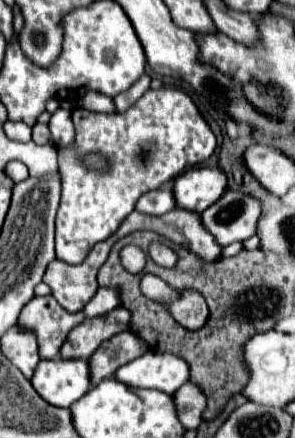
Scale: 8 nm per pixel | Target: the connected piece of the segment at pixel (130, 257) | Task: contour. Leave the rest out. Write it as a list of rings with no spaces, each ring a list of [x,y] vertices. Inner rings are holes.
[[[125,247],[121,251],[121,263],[127,271],[133,271],[133,273],[141,273],[143,267],[145,267],[145,253],[139,249],[139,247]]]

